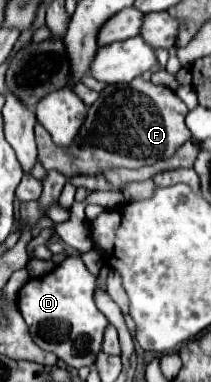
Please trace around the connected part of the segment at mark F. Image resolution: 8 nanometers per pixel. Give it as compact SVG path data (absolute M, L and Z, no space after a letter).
M141 77L131 83L107 85L99 99L89 107L89 117L79 131L79 139L73 143L71 153L65 153L53 145L51 135L41 123L35 125L35 141L39 149L39 163L51 171L63 173L67 179L75 175L99 175L113 167L139 169L153 165L159 159L171 157L183 143L191 139L191 131L185 125L187 105L175 91L163 85L153 85Z

